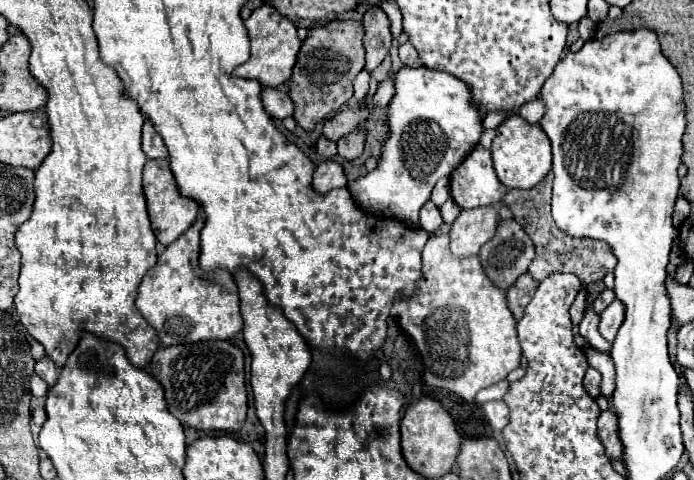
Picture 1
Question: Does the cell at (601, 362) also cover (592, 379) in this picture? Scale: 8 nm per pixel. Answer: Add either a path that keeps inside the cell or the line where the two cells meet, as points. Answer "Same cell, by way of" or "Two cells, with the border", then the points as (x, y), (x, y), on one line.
Two cells, with the border (589, 367), (594, 368), (594, 370), (597, 370), (601, 374), (601, 395)

